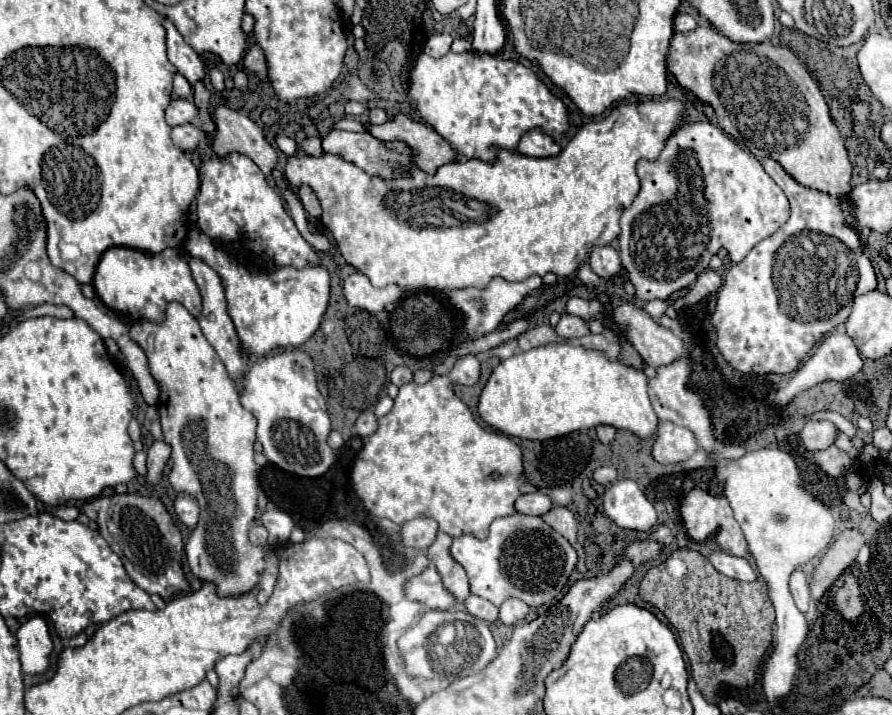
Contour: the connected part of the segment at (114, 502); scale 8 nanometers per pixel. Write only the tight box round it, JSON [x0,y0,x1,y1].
[79,495,187,599]

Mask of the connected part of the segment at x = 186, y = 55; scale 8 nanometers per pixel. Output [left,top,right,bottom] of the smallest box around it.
[163,17,205,83]

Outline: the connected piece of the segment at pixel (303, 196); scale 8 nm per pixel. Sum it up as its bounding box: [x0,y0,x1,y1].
[299,185,321,219]

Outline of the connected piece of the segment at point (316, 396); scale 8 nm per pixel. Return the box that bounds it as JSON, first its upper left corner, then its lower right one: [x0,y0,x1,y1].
[239,349,335,477]

